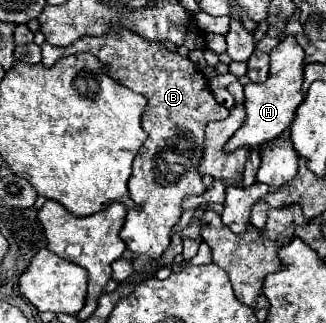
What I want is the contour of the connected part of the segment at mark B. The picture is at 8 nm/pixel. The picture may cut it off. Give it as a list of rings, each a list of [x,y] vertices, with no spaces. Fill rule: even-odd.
[[[119,30],[97,38],[81,38],[65,48],[43,42],[41,62],[51,67],[59,58],[81,52],[91,52],[97,56],[115,80],[147,98],[143,112],[143,130],[147,132],[147,140],[133,160],[133,174],[129,178],[129,196],[141,211],[128,210],[121,230],[123,242],[135,254],[133,276],[129,282],[141,282],[161,268],[157,266],[157,260],[161,260],[171,246],[171,230],[181,220],[183,198],[201,196],[205,192],[197,172],[205,126],[211,120],[225,120],[229,110],[213,98],[205,76],[195,70],[189,58],[181,58],[177,52],[169,52],[163,44],[151,44],[129,30]],[[159,160],[167,164],[181,164],[185,168],[159,168]]]

